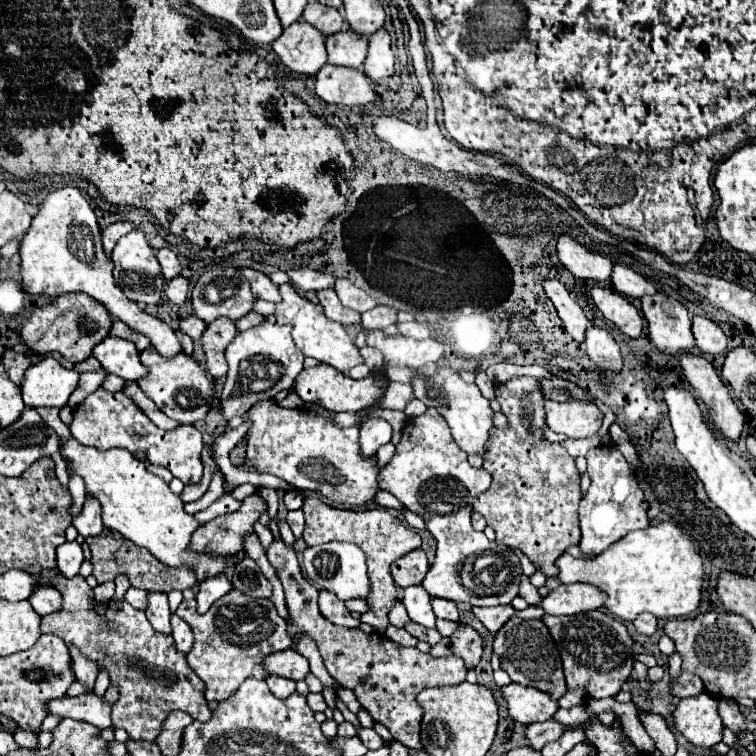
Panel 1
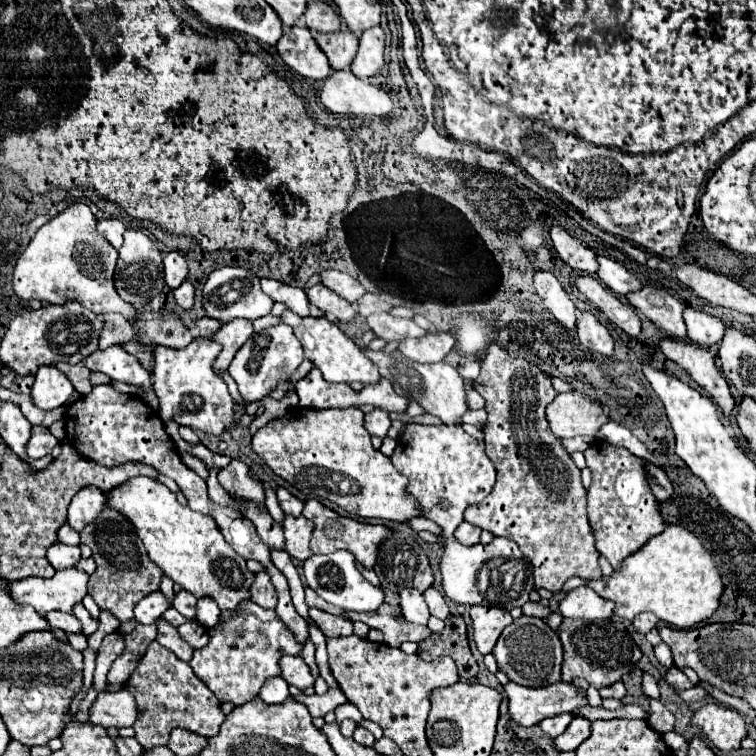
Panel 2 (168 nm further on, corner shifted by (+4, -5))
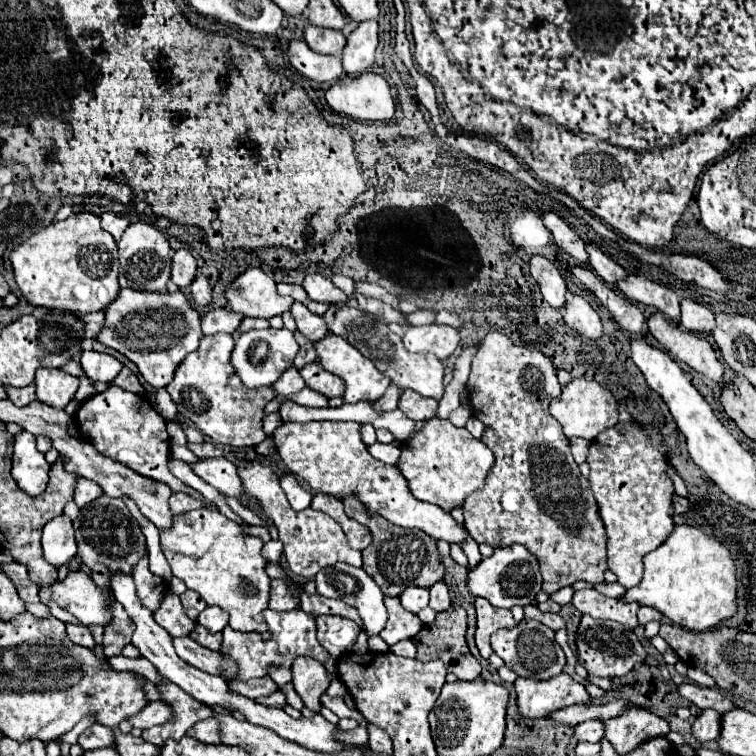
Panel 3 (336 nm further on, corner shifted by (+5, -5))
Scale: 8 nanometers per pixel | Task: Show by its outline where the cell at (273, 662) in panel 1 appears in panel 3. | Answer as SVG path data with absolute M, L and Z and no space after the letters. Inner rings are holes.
M297 657L293 667L293 685L295 691L299 693L299 697L303 699L305 707L319 713L321 711L321 703L319 697L327 691L329 687L329 675L327 669L311 657Z

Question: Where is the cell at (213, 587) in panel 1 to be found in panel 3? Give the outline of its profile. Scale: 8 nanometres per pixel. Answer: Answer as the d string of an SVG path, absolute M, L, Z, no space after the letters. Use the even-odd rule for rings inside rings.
M207 607L205 611L199 613L197 621L199 621L205 629L209 629L211 633L221 633L223 627L227 625L227 621L229 621L229 613L227 613L227 611L221 611L219 607Z

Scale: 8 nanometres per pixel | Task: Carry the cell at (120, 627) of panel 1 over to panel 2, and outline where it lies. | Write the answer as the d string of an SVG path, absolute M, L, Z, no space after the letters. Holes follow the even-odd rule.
M158 641L150 643L150 649L130 675L126 689L136 697L138 703L138 719L134 723L134 731L136 741L146 751L152 751L158 745L166 745L174 727L194 731L202 737L212 737L218 733L224 721L220 701L214 699L214 693L194 675L188 663L182 663L182 659L178 659L172 651L166 651L166 647L162 647Z

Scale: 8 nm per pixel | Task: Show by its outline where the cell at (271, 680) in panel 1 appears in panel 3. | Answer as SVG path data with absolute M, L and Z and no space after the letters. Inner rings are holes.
M261 677L261 679L249 679L249 681L233 681L229 683L229 691L237 695L245 695L249 699L257 699L257 697L275 693L277 685L269 677Z

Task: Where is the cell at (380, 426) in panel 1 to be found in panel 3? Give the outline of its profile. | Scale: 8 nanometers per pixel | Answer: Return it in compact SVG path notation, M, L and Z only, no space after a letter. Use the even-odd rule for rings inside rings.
M393 383L387 387L387 391L385 391L385 395L379 399L379 401L375 401L373 403L373 407L377 409L377 411L393 411L393 409L397 409L397 405L399 405L399 397L401 397L401 387L395 387Z

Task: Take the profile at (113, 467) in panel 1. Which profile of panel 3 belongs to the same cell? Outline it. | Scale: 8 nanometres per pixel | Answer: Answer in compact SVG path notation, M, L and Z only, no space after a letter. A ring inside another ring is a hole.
M195 509L173 517L173 527L161 531L161 549L175 577L183 579L187 589L197 591L207 605L217 605L231 615L229 627L235 631L257 631L271 639L265 627L263 611L269 603L271 577L265 573L267 559L261 555L263 543L255 535L245 535L241 527L211 509Z

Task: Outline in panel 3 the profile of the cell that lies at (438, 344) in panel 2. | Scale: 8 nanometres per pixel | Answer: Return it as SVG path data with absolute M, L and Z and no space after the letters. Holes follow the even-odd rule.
M421 325L421 327L409 327L403 343L407 351L413 353L433 353L437 359L447 359L455 353L459 345L459 331L451 325Z

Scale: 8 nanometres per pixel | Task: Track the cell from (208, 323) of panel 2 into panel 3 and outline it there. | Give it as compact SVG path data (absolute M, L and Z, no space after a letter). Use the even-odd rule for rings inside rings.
M221 307L221 309L213 309L213 311L205 313L203 321L201 321L201 327L203 327L205 335L219 333L219 331L235 333L237 327L241 325L241 319L243 319L243 315L237 315L235 311L229 311L227 307Z

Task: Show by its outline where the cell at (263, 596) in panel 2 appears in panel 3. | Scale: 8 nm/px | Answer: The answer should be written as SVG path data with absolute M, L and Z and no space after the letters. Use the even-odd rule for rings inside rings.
M273 579L271 581L271 599L269 599L269 609L275 611L291 611L297 609L299 601L293 597L291 589L287 587L285 581L281 579Z

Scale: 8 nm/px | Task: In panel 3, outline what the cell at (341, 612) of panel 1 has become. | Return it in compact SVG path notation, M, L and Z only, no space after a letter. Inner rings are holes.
M333 615L317 617L317 639L333 657L351 653L359 633L361 627L351 619L333 617Z

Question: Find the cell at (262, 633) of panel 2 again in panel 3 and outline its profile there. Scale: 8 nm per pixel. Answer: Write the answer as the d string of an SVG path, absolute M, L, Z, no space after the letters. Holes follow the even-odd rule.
M267 609L263 615L265 615L267 625L273 633L273 637L269 641L263 641L259 633L241 633L241 631L233 631L231 627L223 629L223 651L221 653L225 653L227 657L237 661L237 665L239 665L237 679L239 681L247 681L253 677L265 677L271 665L283 663L283 667L291 667L293 659L299 655L309 655L309 657L321 661L331 675L337 675L337 661L339 659L333 659L317 641L317 627L315 627L317 615L307 615L301 609L293 609L287 613L277 613L277 611Z

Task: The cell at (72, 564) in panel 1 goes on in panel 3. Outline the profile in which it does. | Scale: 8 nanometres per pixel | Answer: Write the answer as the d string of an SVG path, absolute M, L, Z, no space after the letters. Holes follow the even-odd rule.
M57 515L55 519L51 519L43 529L41 543L43 543L45 559L53 567L65 565L77 553L77 543L75 543L71 519L67 515Z

